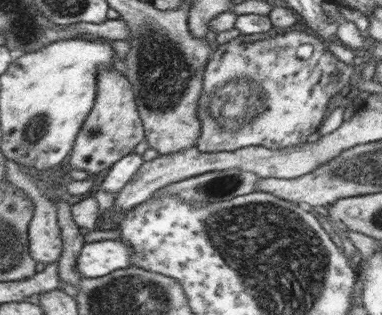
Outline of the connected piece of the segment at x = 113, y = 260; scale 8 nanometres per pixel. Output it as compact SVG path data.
M121 239L84 244L77 257L77 271L83 278L101 277L133 265L133 257Z

